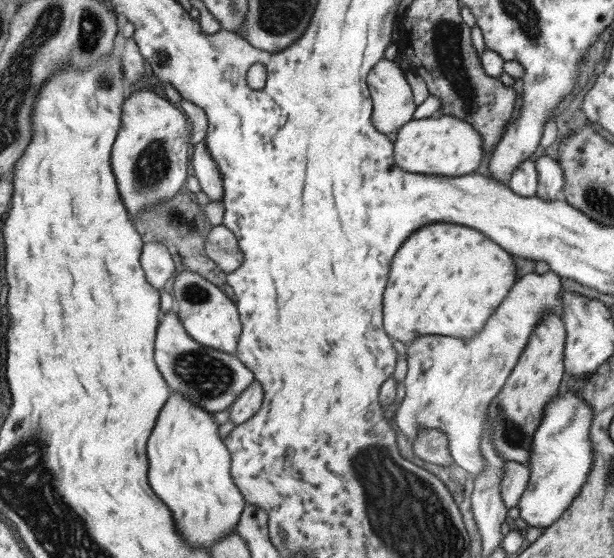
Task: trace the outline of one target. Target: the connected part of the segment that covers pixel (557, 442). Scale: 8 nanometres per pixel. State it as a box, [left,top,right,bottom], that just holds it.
[516,390,593,529]

